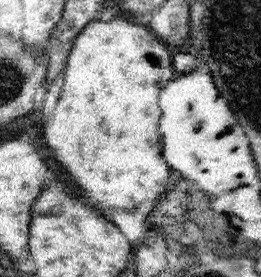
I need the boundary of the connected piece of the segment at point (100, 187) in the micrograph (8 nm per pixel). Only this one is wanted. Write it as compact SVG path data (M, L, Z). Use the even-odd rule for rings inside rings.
M95 18L75 36L63 72L65 82L61 96L51 118L45 122L45 142L65 170L67 180L71 184L81 184L73 190L91 200L97 212L107 216L111 208L131 210L145 200L157 198L165 190L169 172L167 164L161 162L161 132L157 132L161 108L157 106L157 94L161 94L173 72L173 56L169 56L167 44L147 26L133 24L125 18Z

